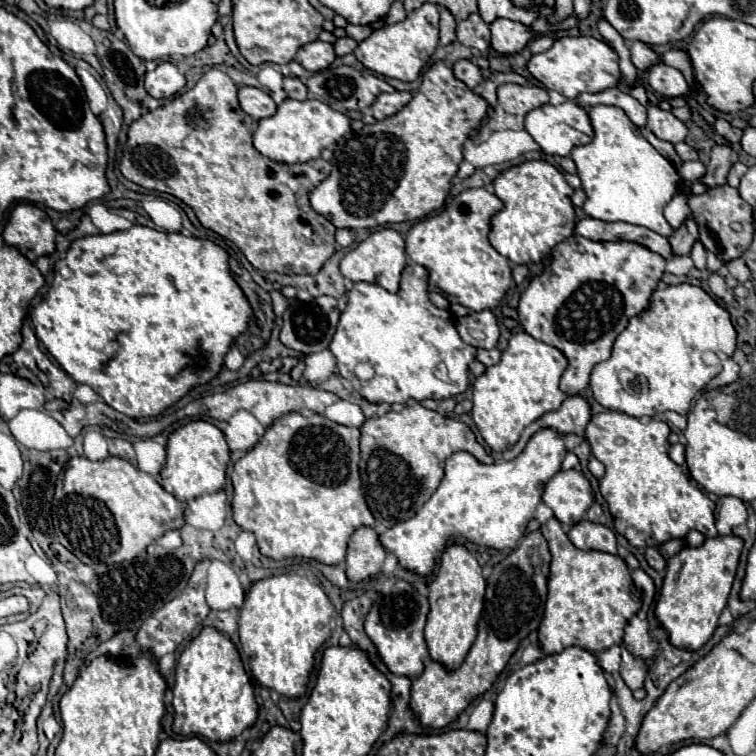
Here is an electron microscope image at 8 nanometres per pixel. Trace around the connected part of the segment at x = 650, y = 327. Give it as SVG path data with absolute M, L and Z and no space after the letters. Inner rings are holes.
M677 284L663 290L657 288L651 294L649 308L633 316L627 328L617 336L611 358L593 368L593 396L601 406L635 418L669 410L685 414L693 398L721 372L721 366L703 364L701 354L711 350L721 360L733 356L735 336L731 314L701 286Z

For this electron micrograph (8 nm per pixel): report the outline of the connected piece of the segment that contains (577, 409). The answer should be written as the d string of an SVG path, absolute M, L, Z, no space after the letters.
M581 394L569 396L569 398L563 400L563 404L561 404L557 410L553 410L553 412L545 414L541 420L533 422L533 424L527 428L527 432L521 436L521 440L519 440L513 448L501 452L501 458L503 458L503 460L513 460L513 458L525 448L527 438L529 438L533 432L537 432L539 428L543 428L543 426L557 428L561 434L575 432L575 434L583 436L583 434L585 434L585 426L587 426L589 420L591 420L591 408L589 408L587 400L585 400Z

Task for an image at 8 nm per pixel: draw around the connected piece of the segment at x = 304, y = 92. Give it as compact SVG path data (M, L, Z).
M295 76L285 78L285 92L287 92L287 96L293 98L293 100L307 100L307 98L309 98L307 86L305 86L299 78L295 78Z

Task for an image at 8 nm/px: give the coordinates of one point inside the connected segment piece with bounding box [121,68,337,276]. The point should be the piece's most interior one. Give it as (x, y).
(198, 148)

